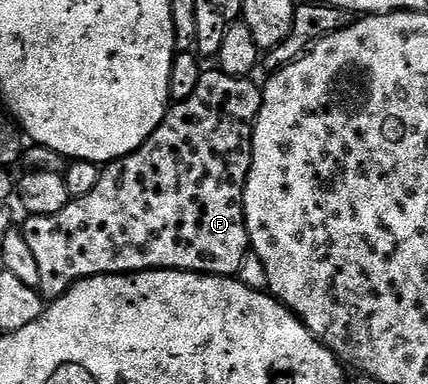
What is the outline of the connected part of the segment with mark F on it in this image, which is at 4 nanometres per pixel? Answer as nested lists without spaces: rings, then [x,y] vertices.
[[[220,68],[206,69],[202,73],[199,84],[195,88],[195,92],[191,92],[191,96],[187,96],[187,100],[182,102],[173,102],[169,109],[165,111],[165,119],[159,124],[159,128],[155,128],[155,132],[145,143],[135,152],[131,152],[126,158],[117,158],[113,162],[108,163],[102,169],[99,176],[99,184],[95,184],[95,188],[91,188],[91,192],[87,192],[87,196],[75,198],[69,201],[67,208],[63,208],[63,212],[55,212],[51,216],[39,216],[38,214],[26,217],[25,223],[19,226],[21,235],[27,240],[27,245],[31,247],[31,252],[35,256],[35,261],[39,267],[39,293],[42,299],[52,300],[63,296],[75,283],[81,282],[84,278],[94,278],[100,274],[138,274],[141,270],[186,270],[192,274],[219,274],[222,276],[237,276],[240,275],[241,265],[245,259],[245,255],[250,253],[249,233],[247,232],[247,224],[245,223],[245,185],[249,179],[249,169],[253,163],[253,126],[257,123],[257,113],[261,107],[261,90],[249,78],[236,78],[235,76],[227,76]]]

